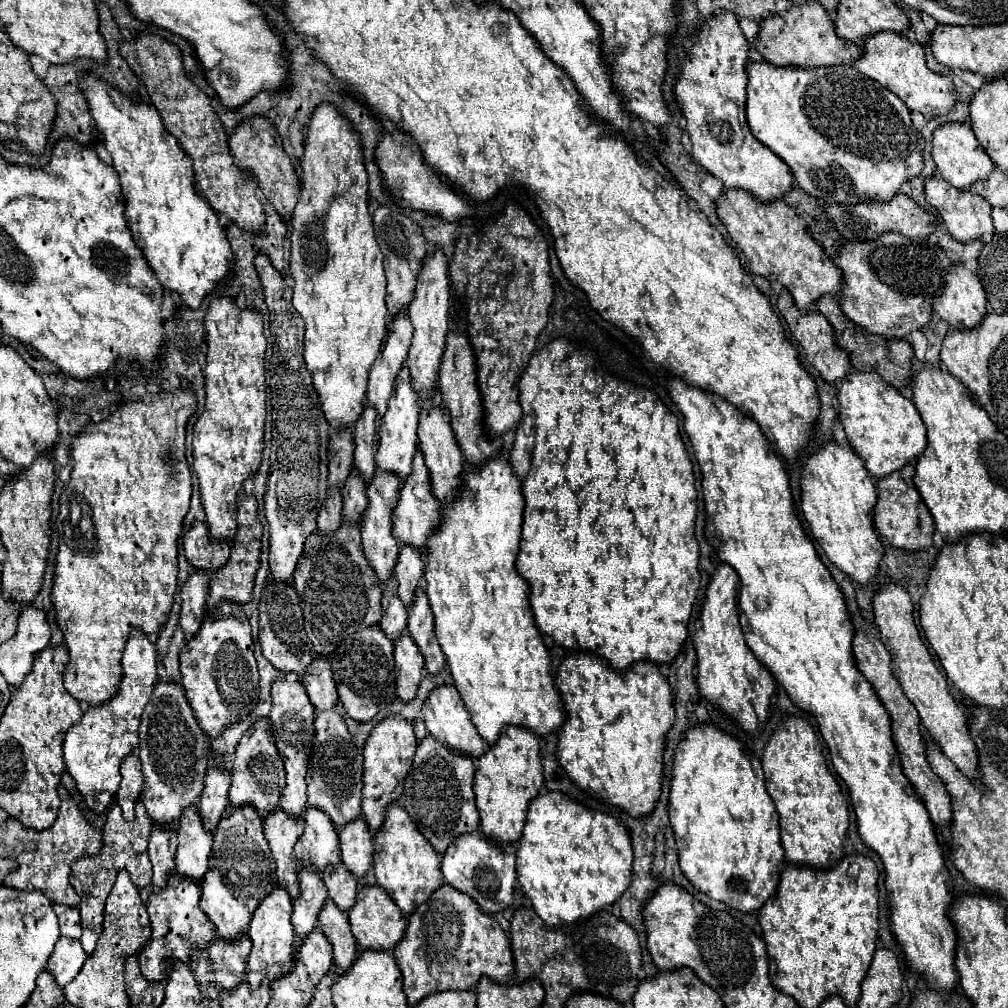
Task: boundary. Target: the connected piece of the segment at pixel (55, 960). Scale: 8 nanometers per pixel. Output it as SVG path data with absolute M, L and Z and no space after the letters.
M60 937L52 955L50 955L50 959L48 959L48 971L52 971L56 983L60 987L64 987L78 975L86 957L88 955L84 953L78 939Z

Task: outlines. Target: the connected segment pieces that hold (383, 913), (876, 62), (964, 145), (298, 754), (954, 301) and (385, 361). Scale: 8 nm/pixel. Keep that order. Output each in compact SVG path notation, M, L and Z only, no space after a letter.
M364 885L356 895L356 905L348 911L350 927L356 937L360 949L378 949L388 951L394 949L394 943L402 939L406 929L406 917L402 915L400 907L390 899L390 895L380 885Z
M884 31L884 33L868 37L866 43L864 43L864 55L858 61L854 61L854 65L866 77L872 77L882 87L896 93L908 105L910 111L922 113L926 119L948 115L952 111L954 103L956 103L956 93L954 93L952 79L930 71L928 65L926 65L922 45L918 41L912 43L902 33Z
M948 123L940 129L936 129L932 145L934 145L932 157L934 157L934 163L940 171L940 175L960 191L968 191L974 183L988 179L990 173L994 171L992 159L988 159L988 153L980 147L980 143L968 123Z
M284 673L278 679L272 681L272 709L270 709L270 723L272 723L272 735L274 743L278 747L278 753L284 761L286 769L286 787L280 797L280 805L288 815L302 817L302 811L306 809L306 771L308 771L308 757L312 751L312 719L314 719L314 705L310 703L306 689L302 681L294 673Z
M956 265L944 279L944 295L934 299L934 311L954 329L978 327L988 315L986 291L978 277Z
M406 311L396 313L396 317L390 321L388 337L382 343L380 355L376 357L374 365L370 367L370 379L368 379L368 403L376 407L378 415L382 417L386 411L388 397L394 387L394 379L408 355L412 339L412 323L406 315Z

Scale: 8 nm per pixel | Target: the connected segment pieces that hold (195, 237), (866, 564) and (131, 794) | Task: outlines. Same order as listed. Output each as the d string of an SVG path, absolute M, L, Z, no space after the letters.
M78 79L78 87L88 101L90 113L98 127L98 137L110 153L112 167L120 177L122 197L126 201L126 223L134 235L136 245L142 249L162 287L176 291L188 307L196 309L204 295L208 295L216 283L228 275L234 255L226 239L226 231L218 223L218 215L212 211L208 201L194 191L192 161L188 155L184 155L178 139L164 129L160 113L154 105L136 97L128 97L114 87L104 87L104 83L98 85L98 81L92 79Z
M828 443L808 459L808 463L802 471L800 487L802 487L802 513L810 525L812 535L816 537L816 541L820 543L820 547L824 549L828 559L858 585L874 583L878 569L880 569L880 559L884 557L884 545L880 543L878 533L872 525L872 509L874 509L878 497L876 497L876 487L870 479L870 473L866 471L862 459L850 447L844 447L838 443Z
M126 755L126 759L120 765L120 773L122 773L122 783L120 783L120 791L116 793L116 801L122 807L122 815L126 821L134 819L134 803L140 797L142 791L142 767L140 767L140 759L136 755Z

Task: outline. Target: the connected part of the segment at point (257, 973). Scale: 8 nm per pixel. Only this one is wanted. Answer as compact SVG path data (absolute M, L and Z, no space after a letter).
M276 885L268 893L268 897L262 899L262 903L256 907L250 927L248 927L248 935L252 939L252 953L250 953L250 959L246 965L246 979L252 989L258 989L264 979L274 981L282 973L292 969L292 961L294 961L294 955L296 955L302 939L294 933L290 915L292 915L292 899L290 899L288 891L284 891L284 887L280 887L280 885Z

